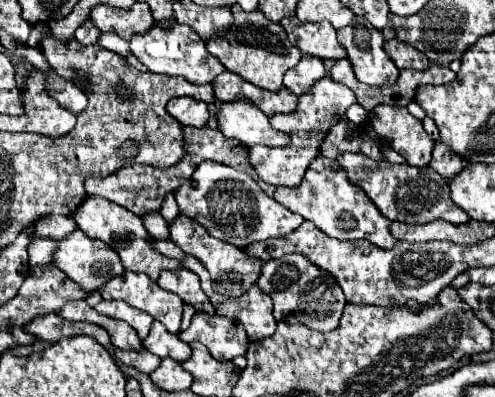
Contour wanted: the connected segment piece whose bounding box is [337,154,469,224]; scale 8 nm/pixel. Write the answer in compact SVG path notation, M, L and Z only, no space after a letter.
M343 154L337 158L337 162L347 170L351 184L361 186L379 212L383 212L383 216L387 216L391 222L427 224L431 220L447 220L451 224L465 224L469 220L469 216L451 202L449 182L429 166L415 168L407 164L375 162L363 154Z

